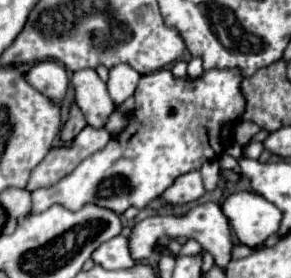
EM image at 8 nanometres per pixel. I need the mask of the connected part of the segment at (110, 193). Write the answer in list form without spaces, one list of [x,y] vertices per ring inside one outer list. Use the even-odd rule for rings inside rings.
[[[158,69],[148,75],[140,75],[138,87],[134,91],[136,107],[128,117],[128,125],[124,131],[112,135],[108,145],[90,157],[86,157],[70,175],[66,175],[58,185],[50,189],[38,189],[32,193],[32,209],[30,213],[42,213],[50,205],[60,203],[66,209],[74,211],[86,205],[86,201],[94,201],[96,205],[114,209],[116,213],[124,213],[130,207],[144,209],[154,199],[158,199],[174,181],[176,177],[198,171],[206,161],[220,157],[224,153],[224,139],[222,127],[238,123],[238,119],[246,111],[246,99],[242,93],[242,73],[240,69],[210,69],[204,71],[200,77],[184,77],[178,79],[172,75],[170,69]]]

